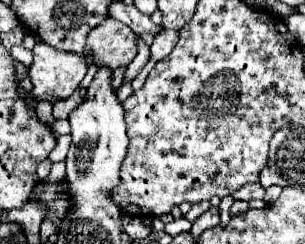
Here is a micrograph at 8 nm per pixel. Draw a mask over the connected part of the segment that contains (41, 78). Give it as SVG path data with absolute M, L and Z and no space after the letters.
M35 45L33 55L29 77L33 83L31 95L35 97L53 95L57 99L67 99L87 73L87 61L77 53L59 51L49 45Z

